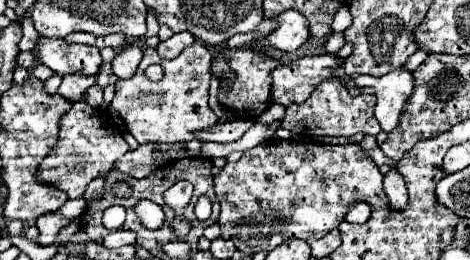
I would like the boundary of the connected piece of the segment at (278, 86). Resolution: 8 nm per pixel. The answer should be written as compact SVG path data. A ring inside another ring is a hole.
M312 55L274 69L272 101L284 107L304 103L324 79L330 79L334 75L338 65L338 55Z

